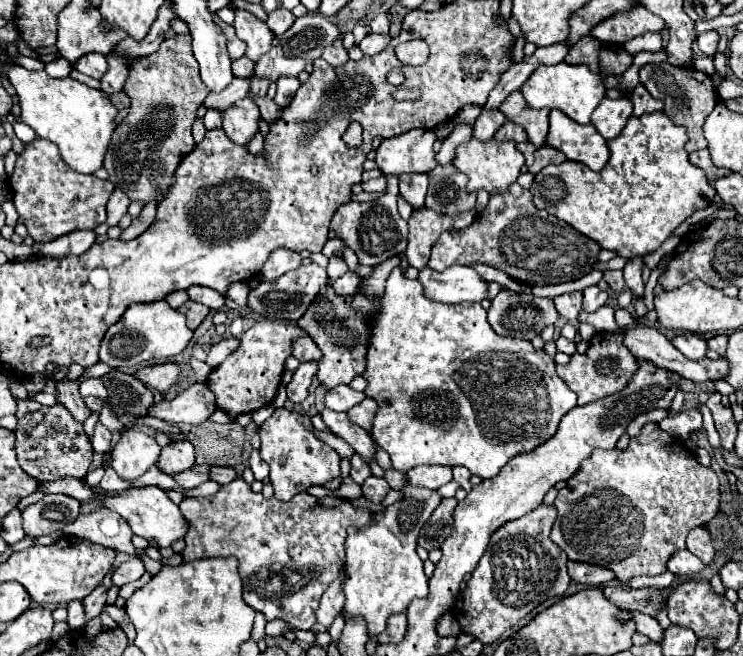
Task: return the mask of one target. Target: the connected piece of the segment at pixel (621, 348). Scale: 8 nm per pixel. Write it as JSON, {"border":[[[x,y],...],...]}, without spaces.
{"border":[[[595,333],[589,349],[583,355],[573,353],[567,365],[557,365],[557,375],[571,387],[573,393],[577,393],[577,405],[587,405],[591,401],[623,391],[629,379],[635,375],[637,367],[639,361],[625,347],[621,333]]]}

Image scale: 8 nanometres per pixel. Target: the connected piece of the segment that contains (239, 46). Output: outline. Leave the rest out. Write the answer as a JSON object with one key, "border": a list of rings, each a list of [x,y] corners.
{"border":[[[213,15],[213,19],[215,19],[215,23],[223,29],[223,33],[225,33],[225,37],[227,37],[227,49],[229,49],[229,57],[231,59],[239,59],[239,57],[243,57],[245,55],[245,43],[235,35],[235,29],[231,27],[231,25],[227,25],[227,23],[223,23],[217,15]]]}

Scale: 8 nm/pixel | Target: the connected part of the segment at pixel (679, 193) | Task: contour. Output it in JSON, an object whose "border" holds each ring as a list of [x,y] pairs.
{"border":[[[655,111],[641,117],[629,117],[619,137],[607,141],[611,157],[601,171],[595,173],[587,165],[575,161],[563,161],[561,165],[545,167],[533,179],[533,203],[539,209],[545,209],[551,215],[567,221],[579,233],[597,241],[601,249],[611,249],[627,259],[637,255],[643,257],[661,247],[661,243],[673,233],[677,225],[687,221],[695,211],[705,209],[715,197],[715,189],[709,185],[705,173],[689,163],[687,151],[683,149],[685,143],[685,129],[681,125],[675,125],[663,111]]]}

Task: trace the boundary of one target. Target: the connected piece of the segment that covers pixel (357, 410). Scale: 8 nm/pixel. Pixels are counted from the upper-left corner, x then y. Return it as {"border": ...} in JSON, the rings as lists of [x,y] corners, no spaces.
{"border":[[[365,397],[359,405],[355,405],[347,415],[349,415],[349,419],[353,421],[353,423],[357,423],[359,427],[363,427],[367,433],[371,433],[371,421],[373,421],[373,417],[375,417],[375,409],[377,409],[377,405],[373,403],[373,399],[371,397]]]}

